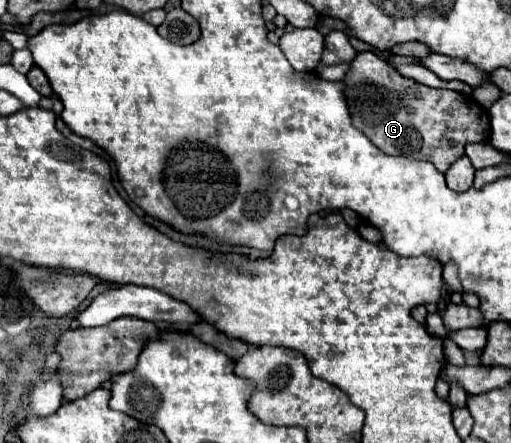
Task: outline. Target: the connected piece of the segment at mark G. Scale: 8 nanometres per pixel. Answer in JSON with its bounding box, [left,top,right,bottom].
[344,51,490,173]

